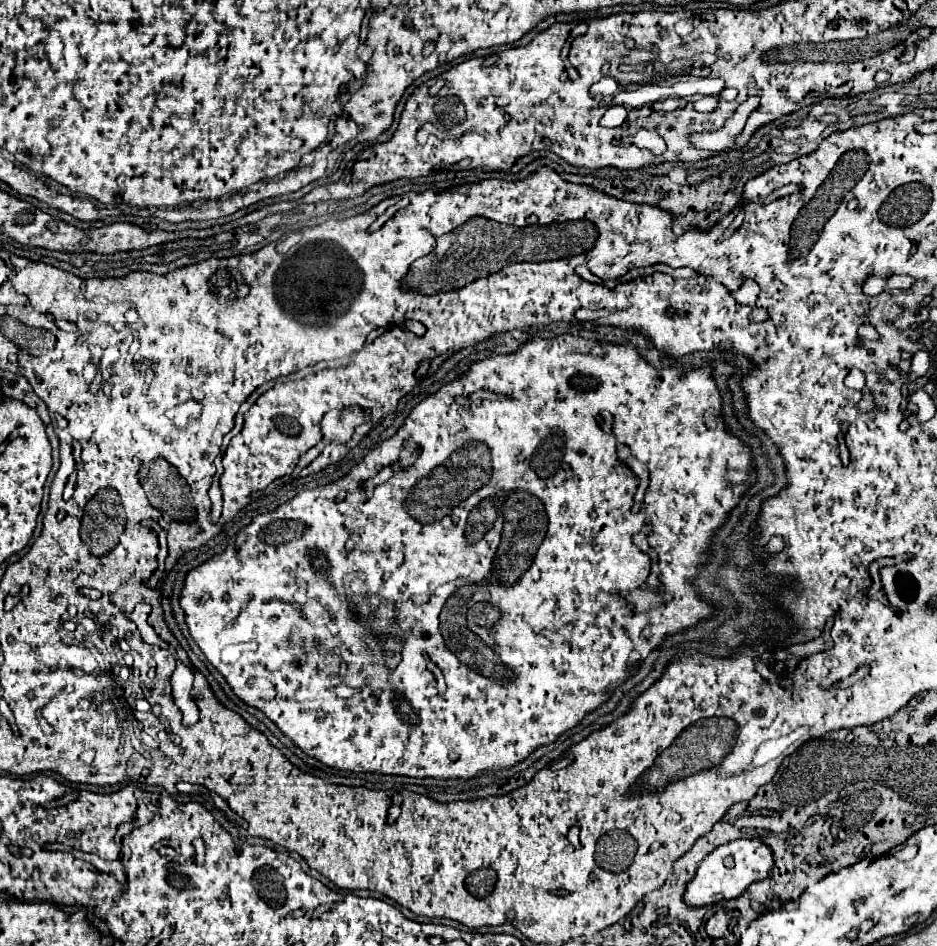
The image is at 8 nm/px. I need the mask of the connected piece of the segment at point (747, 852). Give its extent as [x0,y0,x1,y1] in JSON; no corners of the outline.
[684,839,772,907]

